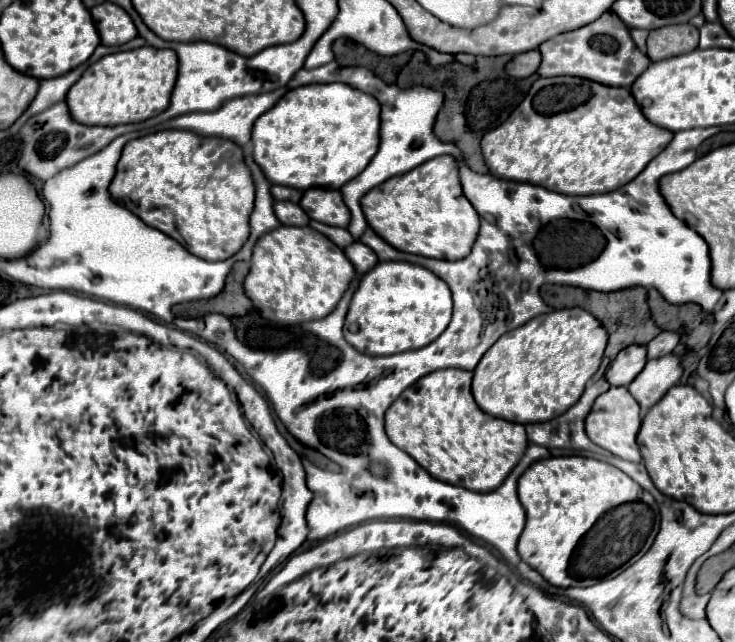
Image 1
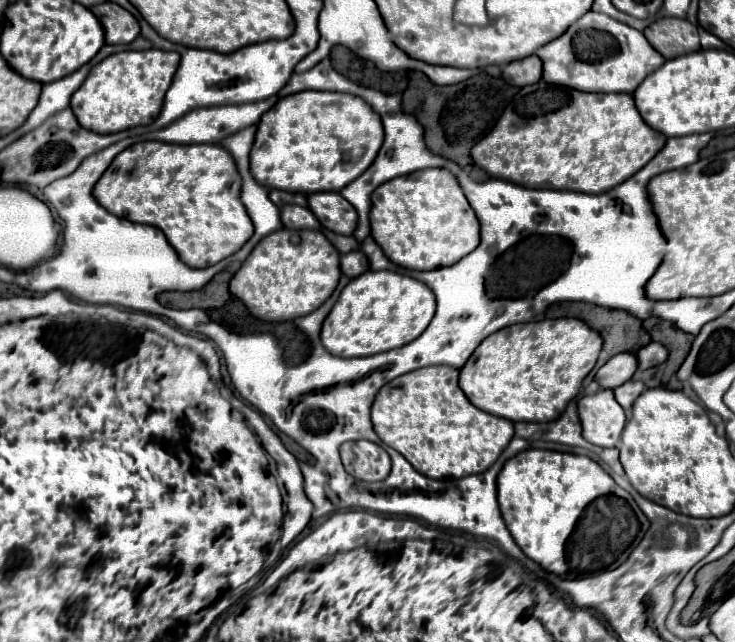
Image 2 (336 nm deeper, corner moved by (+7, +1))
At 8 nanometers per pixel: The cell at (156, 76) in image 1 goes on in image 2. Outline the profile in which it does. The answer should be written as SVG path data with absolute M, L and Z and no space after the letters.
M160 49L114 53L90 69L80 89L72 95L70 109L82 127L96 133L116 133L148 125L160 113L164 95L178 69L178 61L178 53Z

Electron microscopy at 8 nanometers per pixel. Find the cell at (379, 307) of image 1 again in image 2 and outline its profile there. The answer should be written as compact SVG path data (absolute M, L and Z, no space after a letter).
M366 271L352 279L322 325L322 345L338 357L368 357L410 343L420 337L436 313L436 299L428 285L394 273Z

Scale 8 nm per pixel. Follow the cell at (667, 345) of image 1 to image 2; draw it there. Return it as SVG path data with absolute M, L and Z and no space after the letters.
M650 343L638 351L638 369L650 369L666 361L668 351L660 343Z

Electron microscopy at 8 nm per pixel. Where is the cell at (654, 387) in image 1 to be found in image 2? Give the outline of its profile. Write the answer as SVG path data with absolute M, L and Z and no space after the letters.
M630 379L626 381L624 385L616 387L614 389L614 395L616 395L616 401L624 407L624 411L630 411L634 401L638 399L638 395L644 391L644 383L642 381L636 381L636 379Z

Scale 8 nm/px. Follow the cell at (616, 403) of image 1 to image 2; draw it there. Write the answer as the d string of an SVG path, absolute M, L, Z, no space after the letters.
M600 389L578 401L582 435L598 447L616 447L626 425L626 413L610 389Z

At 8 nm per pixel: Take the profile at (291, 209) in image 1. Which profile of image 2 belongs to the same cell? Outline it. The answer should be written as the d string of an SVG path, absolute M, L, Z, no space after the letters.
M284 205L280 211L280 219L286 229L320 229L314 213L302 205Z

